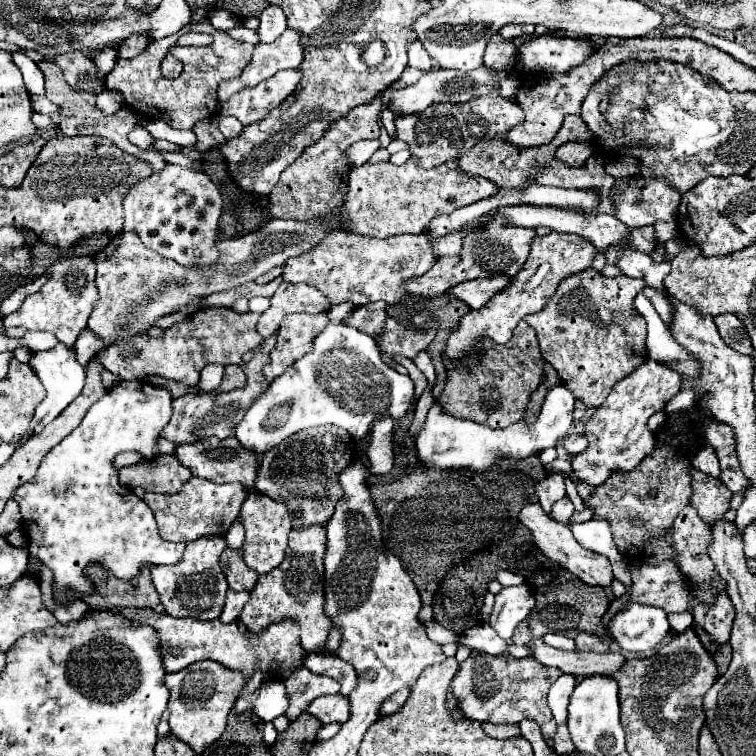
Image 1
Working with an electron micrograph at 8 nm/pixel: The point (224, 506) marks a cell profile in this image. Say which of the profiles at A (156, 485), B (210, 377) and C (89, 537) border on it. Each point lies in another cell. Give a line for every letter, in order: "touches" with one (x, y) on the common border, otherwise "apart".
A: touches (169, 493)
B: apart
C: touches (157, 525)

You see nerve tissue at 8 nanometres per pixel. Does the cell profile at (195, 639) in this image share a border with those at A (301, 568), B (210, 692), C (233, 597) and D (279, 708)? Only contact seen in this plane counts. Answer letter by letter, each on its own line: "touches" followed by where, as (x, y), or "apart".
A: touches (279, 621)
B: touches (214, 661)
C: touches (226, 623)
D: touches (274, 679)

